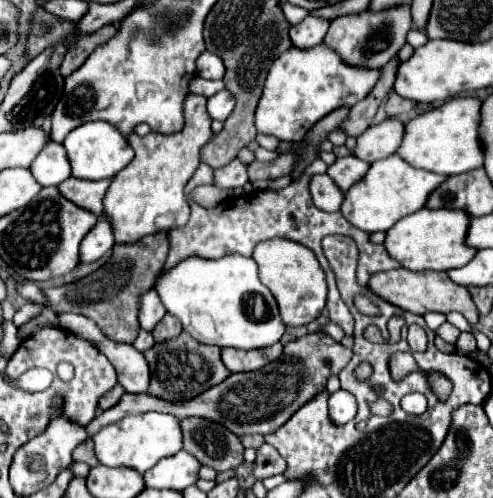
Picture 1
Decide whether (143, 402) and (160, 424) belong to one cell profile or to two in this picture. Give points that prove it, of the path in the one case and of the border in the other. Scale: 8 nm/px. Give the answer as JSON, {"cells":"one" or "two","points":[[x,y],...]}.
{"cells":"two","points":[[98,433],[107,425],[117,423],[117,421],[125,417],[140,415],[149,411],[166,413],[180,420]]}

